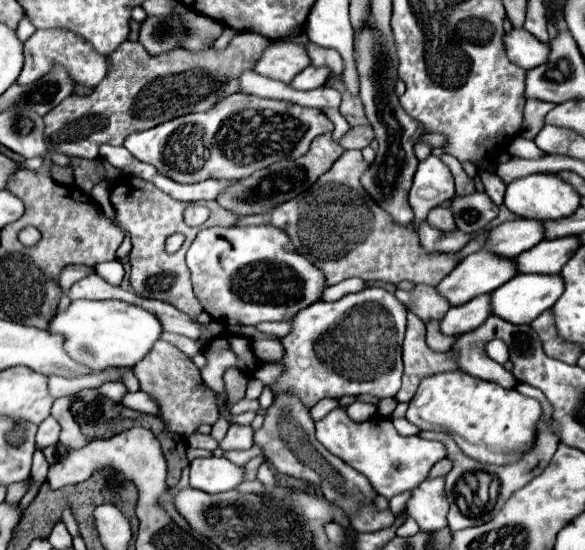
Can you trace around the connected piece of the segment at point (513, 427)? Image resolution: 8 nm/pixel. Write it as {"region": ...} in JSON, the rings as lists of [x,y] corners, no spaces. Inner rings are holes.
{"region":[[[452,371],[426,377],[420,383],[406,411],[406,419],[422,431],[444,431],[452,435],[458,447],[480,463],[506,465],[518,461],[532,447],[540,413],[540,403],[516,393],[516,389],[504,389],[464,371]]]}

